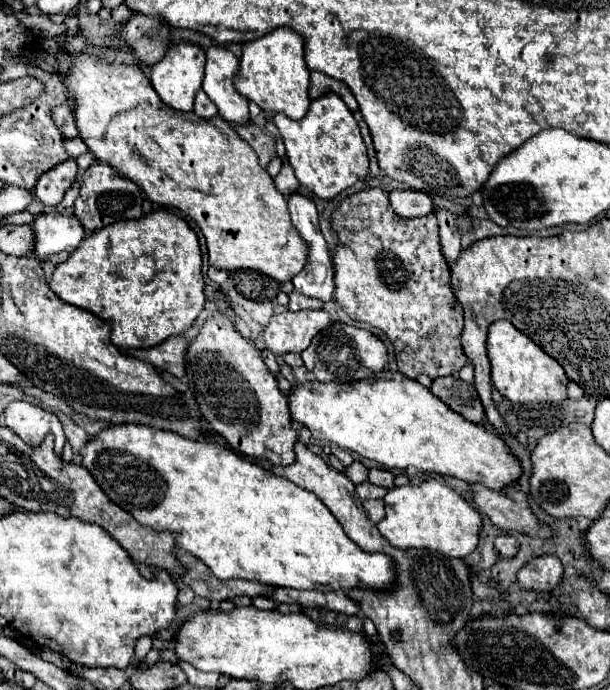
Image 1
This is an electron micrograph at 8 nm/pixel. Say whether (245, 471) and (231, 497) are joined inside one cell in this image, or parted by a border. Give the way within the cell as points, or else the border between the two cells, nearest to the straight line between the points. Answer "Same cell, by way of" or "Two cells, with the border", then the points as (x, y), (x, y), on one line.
Same cell, by way of (234, 464), (225, 477)

